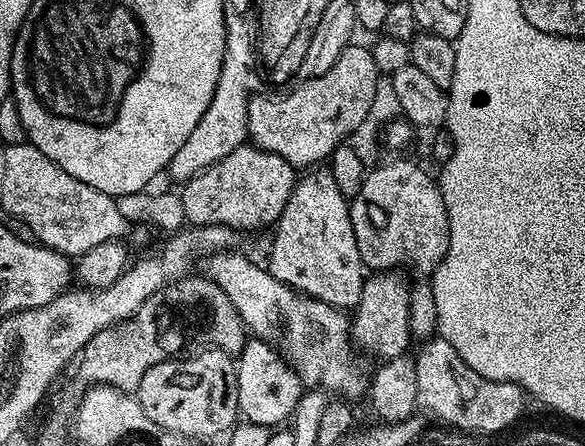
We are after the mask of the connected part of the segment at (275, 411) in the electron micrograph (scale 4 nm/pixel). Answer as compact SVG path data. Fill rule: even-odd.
M260 337L246 342L245 348L236 356L237 364L237 410L242 420L263 425L270 429L292 416L295 405L303 394L300 377L285 362L276 346Z

